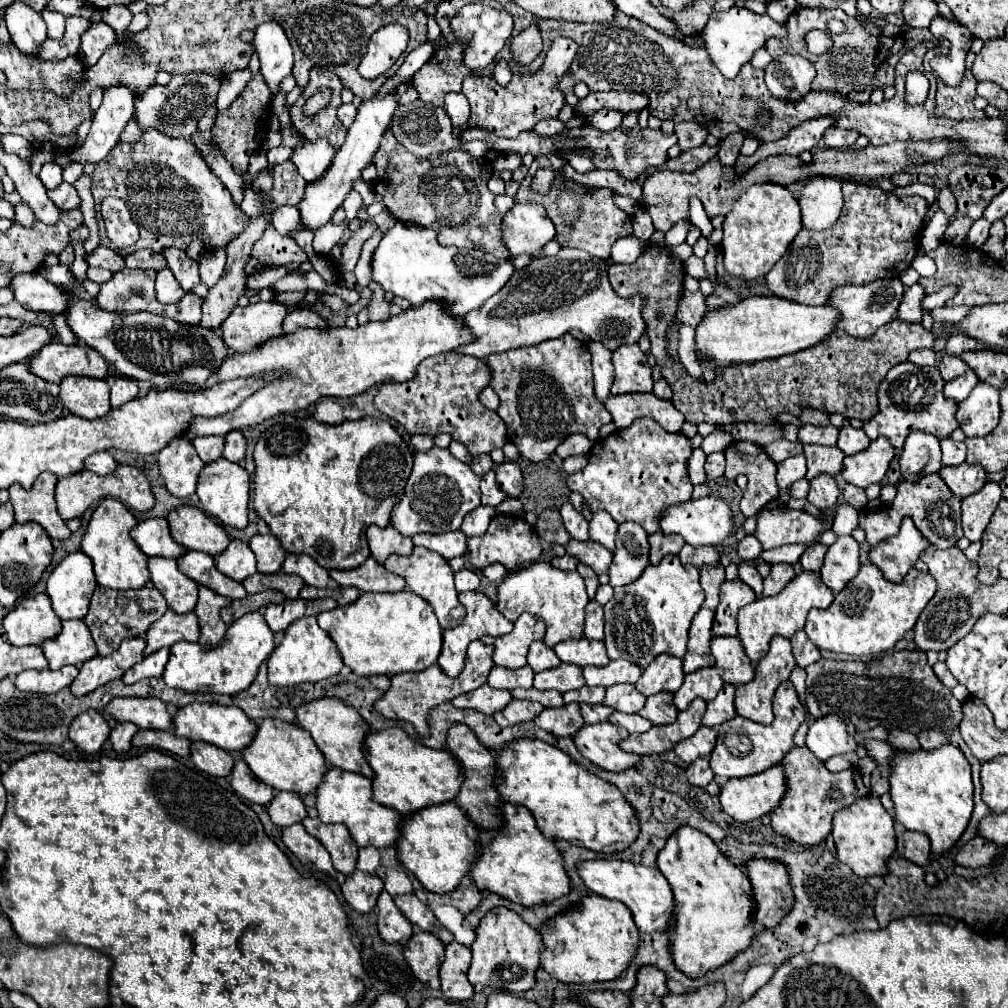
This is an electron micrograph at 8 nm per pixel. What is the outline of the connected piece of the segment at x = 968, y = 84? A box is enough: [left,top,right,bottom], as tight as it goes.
[935,52,985,120]

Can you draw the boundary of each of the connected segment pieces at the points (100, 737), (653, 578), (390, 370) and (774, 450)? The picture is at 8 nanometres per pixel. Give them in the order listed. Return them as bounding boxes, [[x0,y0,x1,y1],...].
[[69,710,111,754],[605,554,703,668],[185,300,475,440],[765,438,803,464]]

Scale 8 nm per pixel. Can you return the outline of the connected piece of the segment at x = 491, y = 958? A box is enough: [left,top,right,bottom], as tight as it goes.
[469,906,543,994]

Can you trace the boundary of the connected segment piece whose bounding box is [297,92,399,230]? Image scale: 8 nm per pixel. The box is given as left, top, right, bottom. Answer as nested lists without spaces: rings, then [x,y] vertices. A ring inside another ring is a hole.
[[[391,92],[387,96],[373,96],[369,100],[365,100],[359,108],[357,108],[357,116],[355,116],[355,122],[351,124],[349,132],[347,132],[347,140],[345,144],[339,148],[339,156],[335,156],[333,164],[331,164],[331,170],[327,172],[325,180],[317,180],[315,184],[307,184],[305,188],[305,196],[303,200],[297,204],[299,208],[299,216],[301,216],[301,224],[303,228],[307,230],[317,230],[321,226],[325,226],[335,210],[343,204],[345,196],[353,190],[353,182],[357,178],[361,178],[361,170],[367,168],[369,164],[373,164],[373,156],[377,154],[379,150],[379,144],[381,144],[381,138],[385,134],[385,130],[389,128],[389,122],[391,122],[391,116],[395,112],[395,108],[399,106],[397,102],[397,92]]]

